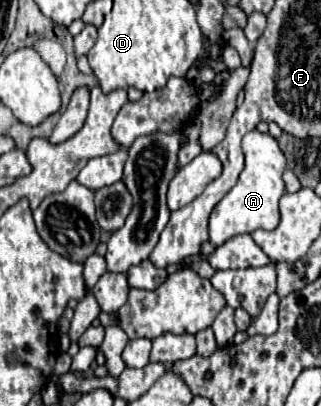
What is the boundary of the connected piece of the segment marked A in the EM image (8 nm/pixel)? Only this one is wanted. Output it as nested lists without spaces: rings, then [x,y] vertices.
[[[253,129],[243,137],[243,153],[245,153],[245,169],[239,175],[235,187],[215,205],[209,217],[209,241],[219,247],[227,239],[243,233],[253,233],[255,229],[275,229],[279,225],[279,199],[285,193],[285,183],[281,179],[287,159],[269,133],[261,133]]]

